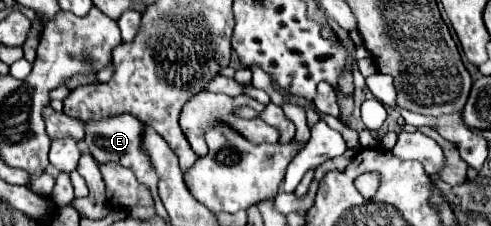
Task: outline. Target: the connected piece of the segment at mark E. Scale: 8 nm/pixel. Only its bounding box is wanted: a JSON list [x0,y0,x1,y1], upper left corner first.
[86,114,158,194]

